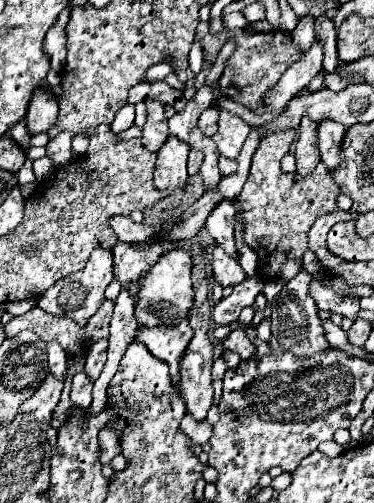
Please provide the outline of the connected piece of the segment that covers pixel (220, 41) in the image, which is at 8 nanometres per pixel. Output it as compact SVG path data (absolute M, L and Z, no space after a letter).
M199 22L195 38L201 40L205 58L211 60L211 62L215 62L215 56L221 50L221 46L225 44L225 40L233 38L237 42L235 52L227 60L225 70L223 70L223 74L219 78L219 88L221 88L221 94L223 96L231 98L237 104L247 106L253 112L259 112L259 114L263 112L263 108L259 108L259 100L261 100L263 92L267 88L271 88L271 84L275 84L279 80L279 76L289 68L291 62L299 60L297 44L291 40L289 34L285 34L281 30L273 30L273 32L267 32L267 34L251 32L251 30L233 30L233 32L223 30L221 34L211 36L209 34L209 22Z

